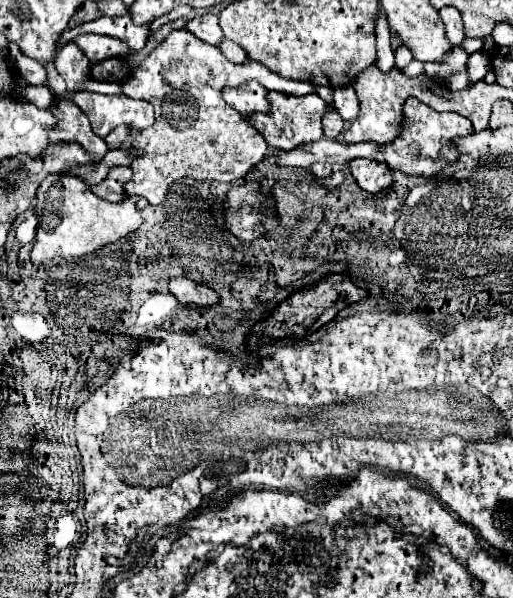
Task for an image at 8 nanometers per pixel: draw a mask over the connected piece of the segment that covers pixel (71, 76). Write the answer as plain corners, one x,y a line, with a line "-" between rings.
67,43
59,51
59,55
55,59
55,69
65,79
65,85
67,85
67,95
61,99
71,101
71,95
79,91
79,85
91,79
89,65
91,65
89,59
81,53
81,49
75,43

